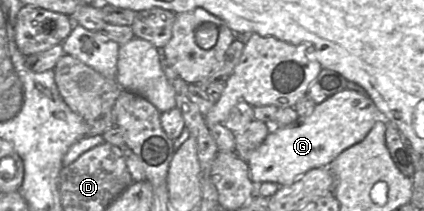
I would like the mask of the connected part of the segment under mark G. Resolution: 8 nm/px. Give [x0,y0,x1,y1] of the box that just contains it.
[248,89,388,186]

